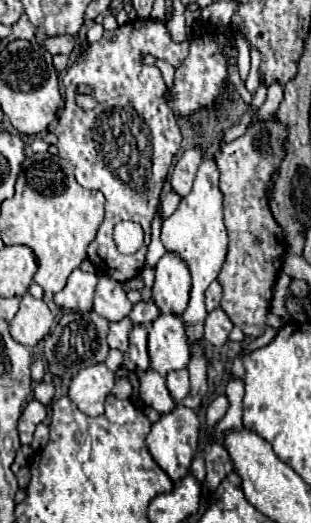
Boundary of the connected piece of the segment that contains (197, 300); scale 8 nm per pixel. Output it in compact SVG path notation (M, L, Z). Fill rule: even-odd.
M202 158L202 164L198 168L194 188L188 196L180 200L180 206L176 212L162 222L162 244L166 250L176 252L184 258L184 262L190 268L192 274L192 292L190 292L190 304L180 316L184 326L186 326L186 336L188 344L204 336L204 318L206 318L206 308L204 308L204 290L210 286L210 282L216 280L224 258L226 258L226 246L228 246L228 236L224 228L224 214L222 214L222 194L220 194L220 170L216 166L214 158Z

